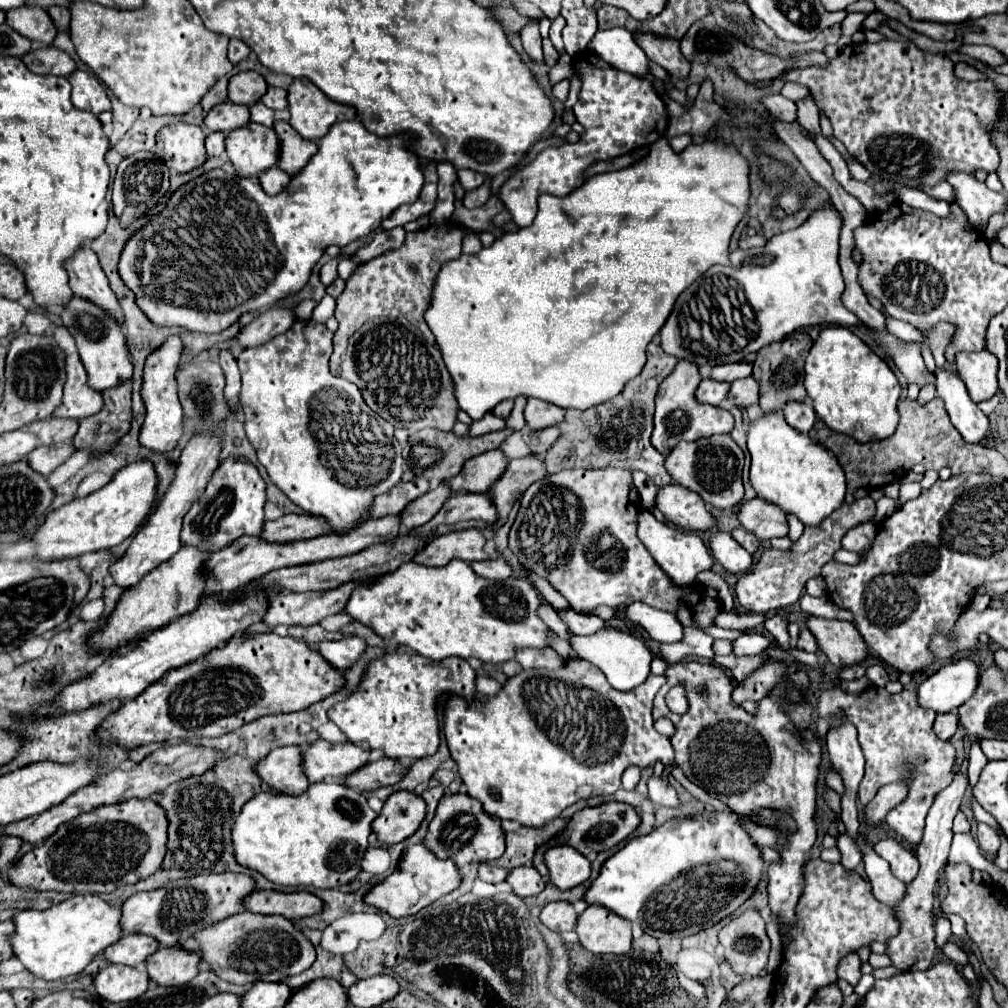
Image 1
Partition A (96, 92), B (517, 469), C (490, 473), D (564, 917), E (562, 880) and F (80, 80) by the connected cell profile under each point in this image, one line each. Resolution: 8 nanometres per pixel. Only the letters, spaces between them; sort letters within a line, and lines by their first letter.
A F
B
C
D
E

